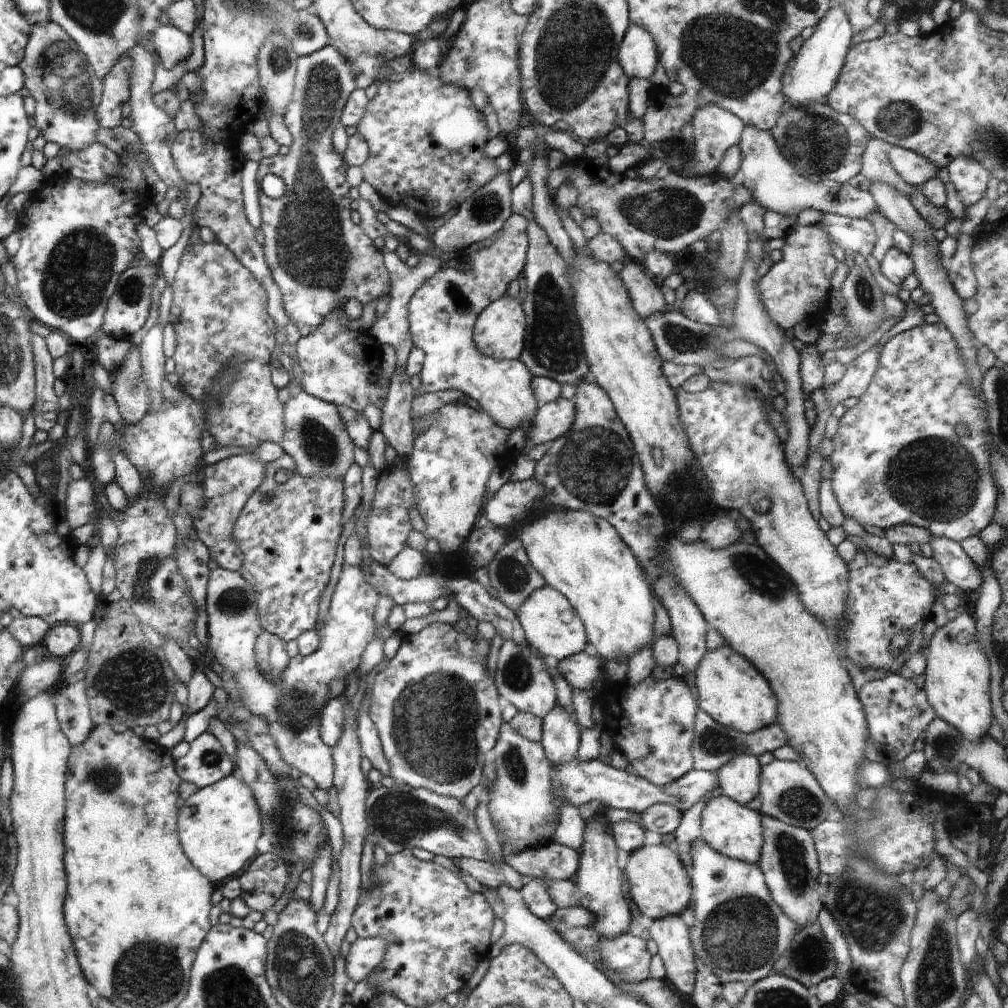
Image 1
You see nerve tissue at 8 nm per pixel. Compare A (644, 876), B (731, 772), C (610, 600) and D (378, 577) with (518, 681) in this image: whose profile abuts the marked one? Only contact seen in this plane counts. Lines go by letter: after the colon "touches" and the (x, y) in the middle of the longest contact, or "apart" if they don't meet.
A: apart
B: apart
C: apart
D: touches (516, 641)

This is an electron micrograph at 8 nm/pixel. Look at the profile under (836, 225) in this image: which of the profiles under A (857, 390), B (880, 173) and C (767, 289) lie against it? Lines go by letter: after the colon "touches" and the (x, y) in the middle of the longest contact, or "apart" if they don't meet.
A: apart
B: apart
C: touches (825, 232)

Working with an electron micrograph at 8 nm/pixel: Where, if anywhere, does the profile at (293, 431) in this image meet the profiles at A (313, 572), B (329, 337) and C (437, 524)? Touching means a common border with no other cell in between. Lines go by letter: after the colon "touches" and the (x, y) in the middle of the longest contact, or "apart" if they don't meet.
A: touches (308, 476)
B: touches (317, 397)
C: apart

